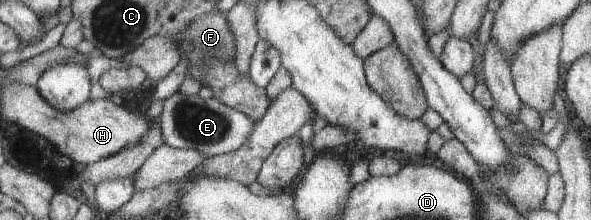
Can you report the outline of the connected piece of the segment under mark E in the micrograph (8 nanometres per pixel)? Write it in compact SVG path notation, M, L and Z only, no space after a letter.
M178 92L164 100L164 107L159 116L164 131L164 141L177 150L197 150L206 157L223 153L237 152L249 142L256 122L240 110L227 106L214 96L210 99Z

